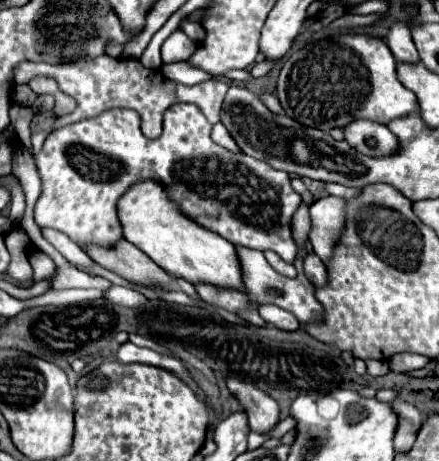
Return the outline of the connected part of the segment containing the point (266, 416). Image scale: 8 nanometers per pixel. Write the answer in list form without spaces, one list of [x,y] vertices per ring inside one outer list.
[[[227,377],[227,389],[231,391],[231,395],[237,397],[243,411],[247,413],[251,431],[265,433],[277,425],[279,407],[267,393],[263,393],[251,383],[245,383],[239,377]]]

